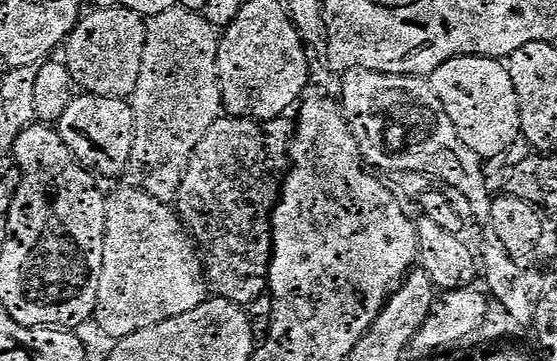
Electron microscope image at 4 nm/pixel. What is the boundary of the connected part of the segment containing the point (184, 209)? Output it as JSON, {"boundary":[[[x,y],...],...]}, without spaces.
{"boundary":[[[223,115],[212,126],[208,126],[208,134],[200,138],[200,146],[192,150],[190,161],[186,167],[184,178],[180,182],[176,211],[182,223],[186,225],[191,240],[194,241],[202,258],[202,271],[205,275],[209,291],[217,299],[227,300],[233,304],[250,306],[253,300],[258,300],[267,295],[268,281],[270,279],[270,255],[274,253],[274,239],[270,229],[270,218],[274,215],[274,208],[278,204],[278,195],[282,193],[282,182],[290,167],[290,141],[292,139],[292,124],[286,118],[277,120],[246,120],[242,116]]]}

